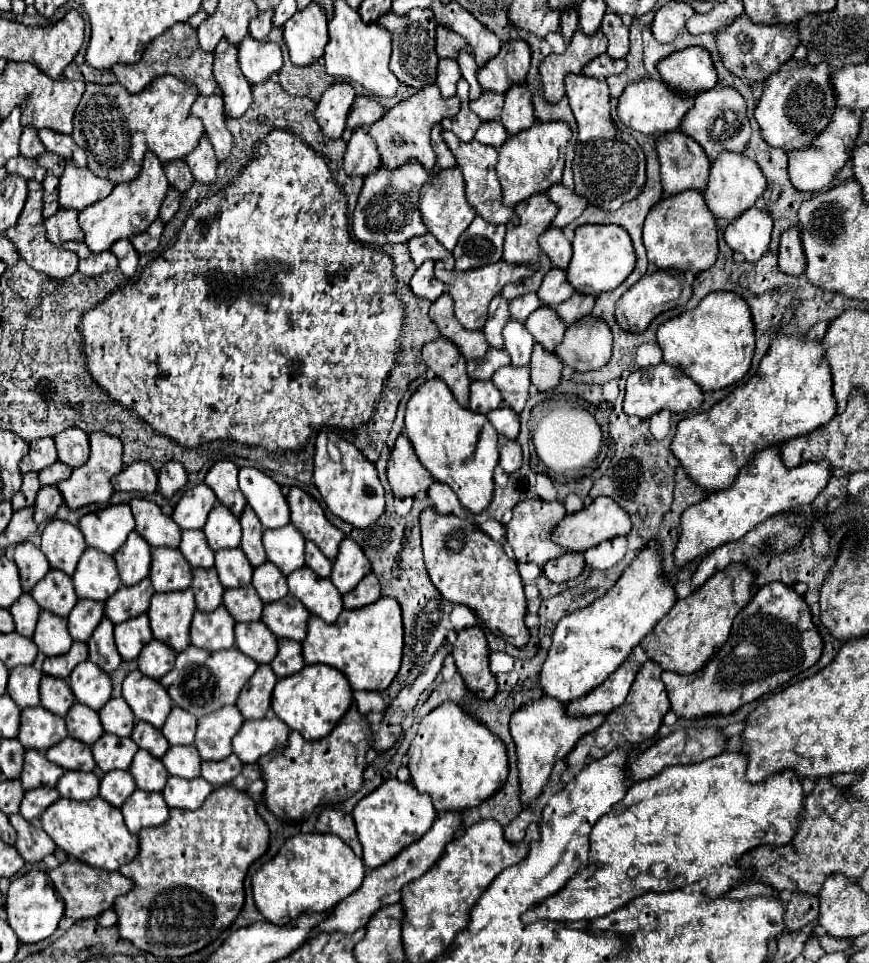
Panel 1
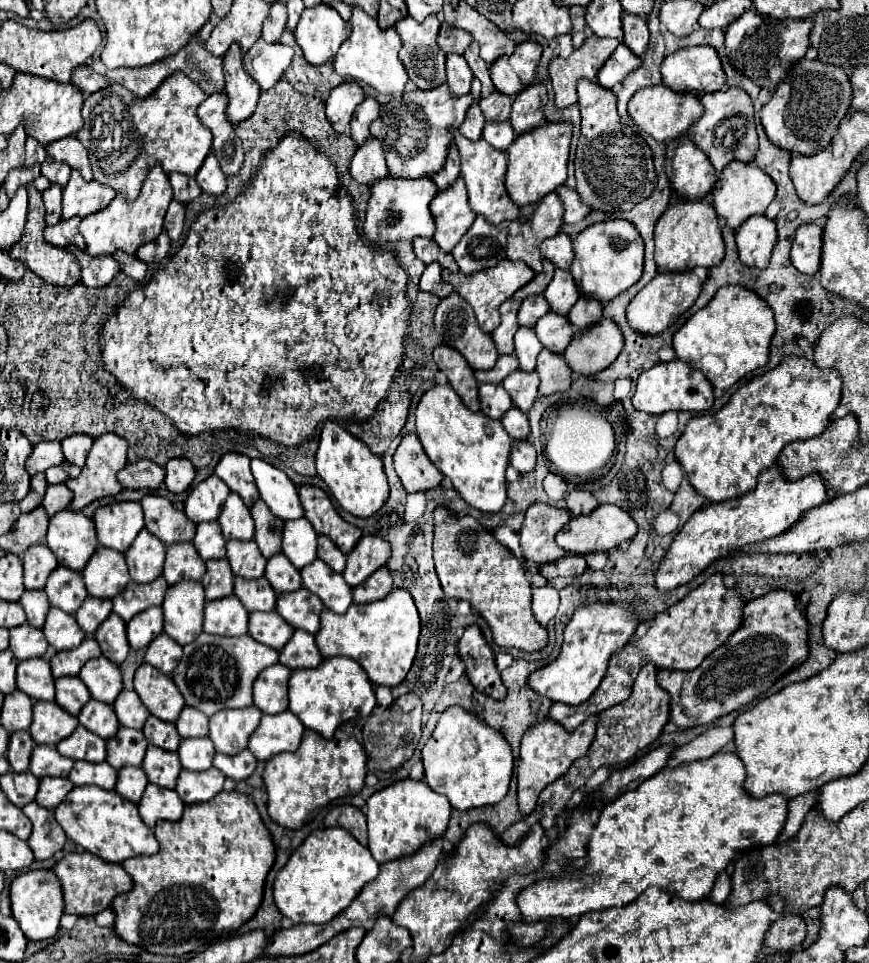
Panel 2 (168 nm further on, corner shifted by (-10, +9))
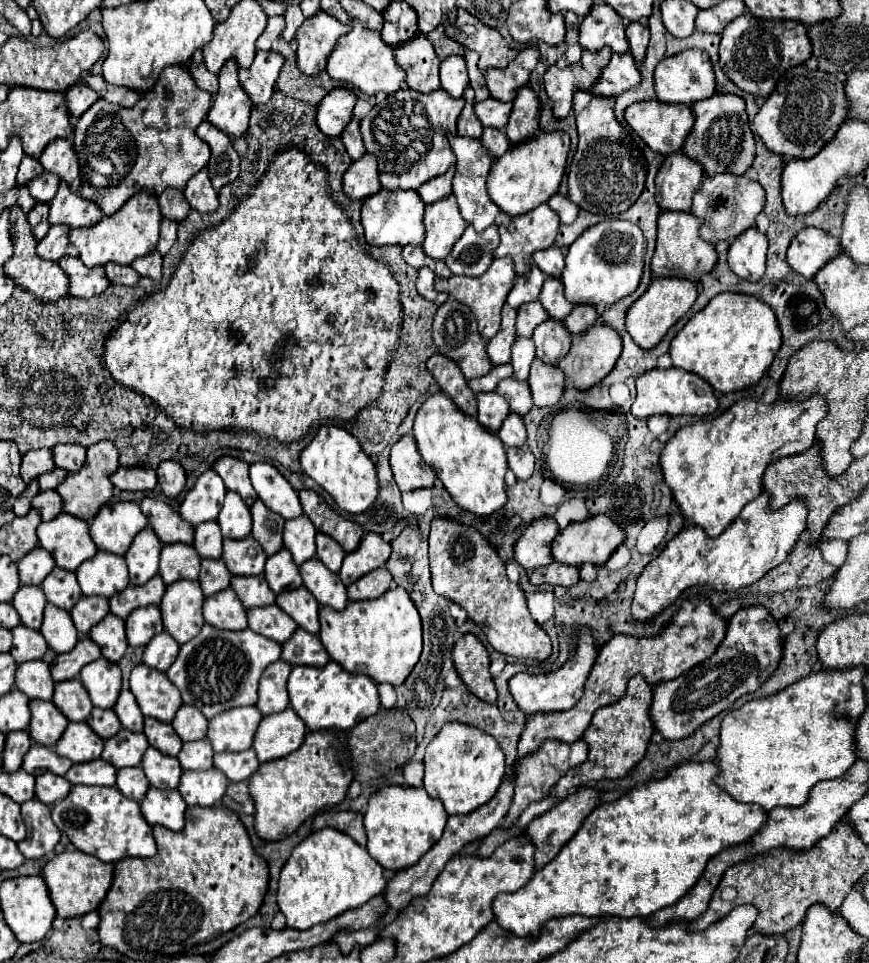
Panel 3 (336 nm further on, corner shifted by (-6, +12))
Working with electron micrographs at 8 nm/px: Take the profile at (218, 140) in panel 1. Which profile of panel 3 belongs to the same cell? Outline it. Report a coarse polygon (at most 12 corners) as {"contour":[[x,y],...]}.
{"contour":[[206,119],[196,129],[210,149],[208,173],[216,191],[240,173],[232,139]]}

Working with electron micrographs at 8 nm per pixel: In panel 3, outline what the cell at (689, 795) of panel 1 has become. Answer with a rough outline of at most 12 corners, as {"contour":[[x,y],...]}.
{"contour":[[682,763],[600,803],[498,925],[648,917],[768,813]]}

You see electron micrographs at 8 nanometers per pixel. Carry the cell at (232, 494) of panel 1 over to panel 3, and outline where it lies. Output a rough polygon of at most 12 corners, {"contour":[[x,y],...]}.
{"contour":[[220,457],[214,471],[250,507],[258,499],[246,461]]}

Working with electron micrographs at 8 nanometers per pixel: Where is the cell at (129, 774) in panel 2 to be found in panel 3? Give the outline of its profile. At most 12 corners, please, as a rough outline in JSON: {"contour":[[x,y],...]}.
{"contour":[[142,767],[118,769],[116,787],[142,801],[150,783]]}

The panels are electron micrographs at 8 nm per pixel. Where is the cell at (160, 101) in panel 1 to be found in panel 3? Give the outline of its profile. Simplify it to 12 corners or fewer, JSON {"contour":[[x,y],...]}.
{"contour":[[168,65],[136,107],[74,127],[80,193],[104,215],[184,189],[210,159],[212,95]]}

